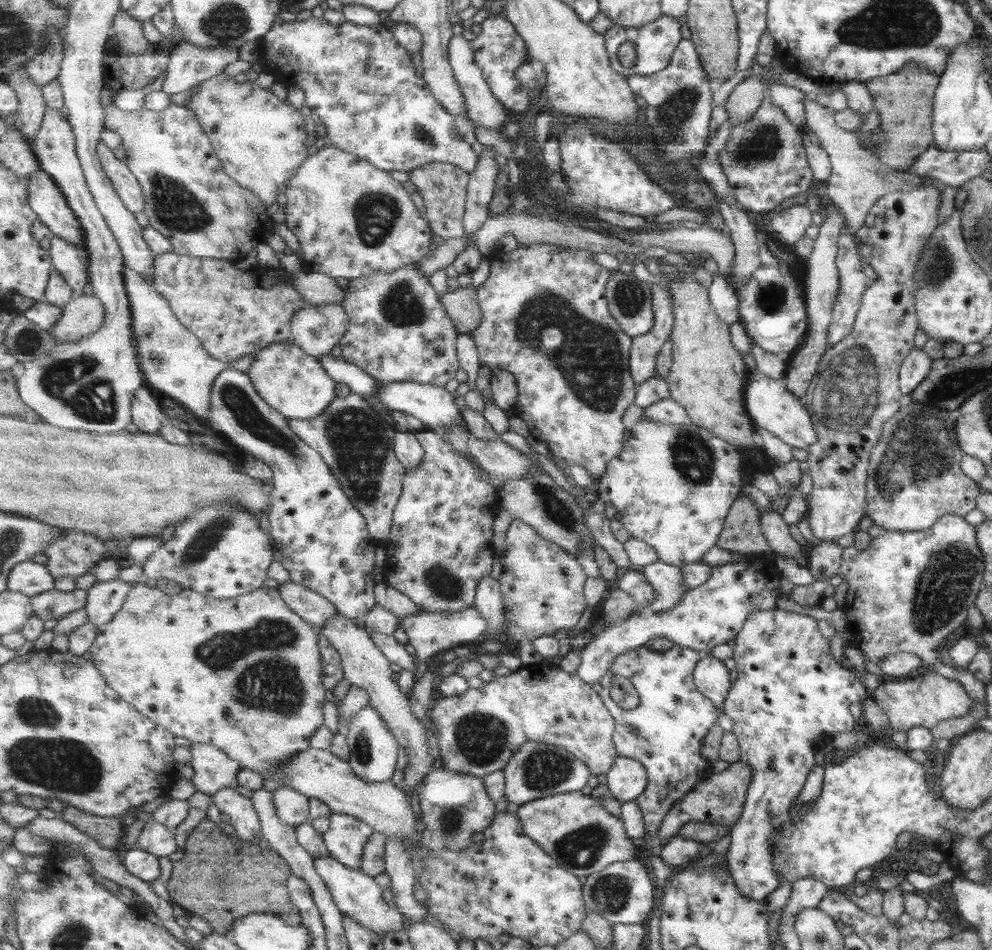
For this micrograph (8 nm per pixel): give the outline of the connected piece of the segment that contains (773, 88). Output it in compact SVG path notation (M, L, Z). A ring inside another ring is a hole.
M771 84L767 88L764 102L778 106L795 126L803 126L804 112L802 102L807 95L799 89L787 85Z

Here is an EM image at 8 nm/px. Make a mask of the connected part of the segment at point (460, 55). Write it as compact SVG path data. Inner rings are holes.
M453 35L450 40L450 61L454 68L455 78L461 86L462 93L466 102L469 120L475 124L484 126L488 129L500 129L507 122L507 112L505 105L493 94L491 86L485 78L481 67L476 63L472 42L466 40L462 35Z

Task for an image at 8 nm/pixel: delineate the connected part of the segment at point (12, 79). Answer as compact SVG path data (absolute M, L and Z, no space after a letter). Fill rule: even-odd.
M25 64L23 68L11 72L6 81L15 89L20 100L17 112L17 129L30 141L35 151L36 138L40 133L48 109L42 87L30 79Z

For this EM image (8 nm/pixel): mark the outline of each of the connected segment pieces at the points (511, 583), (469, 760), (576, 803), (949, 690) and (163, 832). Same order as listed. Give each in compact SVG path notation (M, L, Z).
M514 518L507 530L506 549L502 555L503 568L498 579L506 604L507 632L509 632L506 636L518 642L523 639L531 641L540 636L553 635L559 630L565 630L565 628L575 628L581 620L581 614L587 610L589 605L584 592L586 580L589 578L586 569L583 568L574 554L568 553L558 544L547 540L534 528L534 525L527 524L526 521Z
M544 661L523 668L508 676L495 675L482 688L469 688L460 696L437 696L431 720L437 730L441 768L468 775L484 777L492 772L504 770L511 756L519 753L527 742L553 744L571 752L590 768L593 775L607 774L618 757L614 744L617 722L604 704L598 688L587 684L577 674L570 674Z
M581 791L533 800L521 805L517 816L523 822L527 836L538 841L559 866L583 880L614 862L639 860L645 849L641 842L628 835L623 818L609 813L599 800Z
M928 670L913 678L883 679L875 688L871 698L885 713L891 732L913 727L933 728L941 720L961 717L970 712L971 700L961 684Z
M154 819L143 827L136 848L143 849L155 856L165 857L179 850L173 829Z

